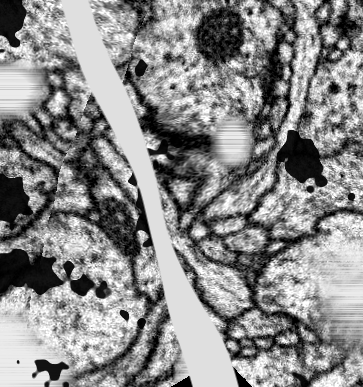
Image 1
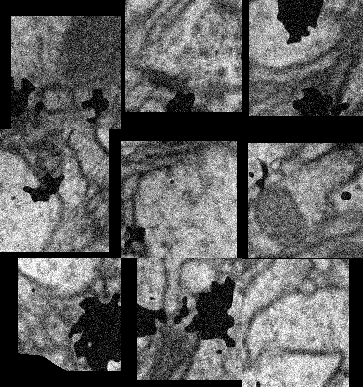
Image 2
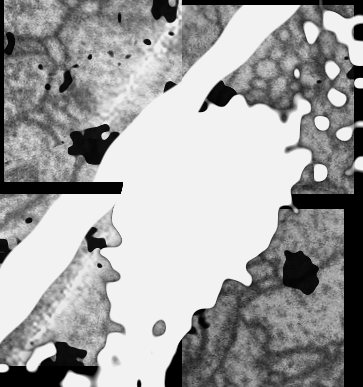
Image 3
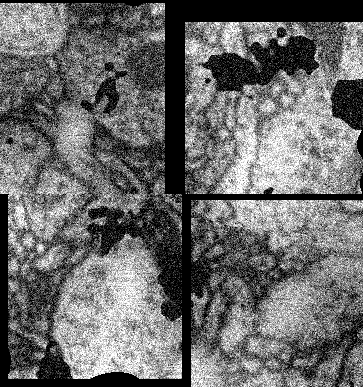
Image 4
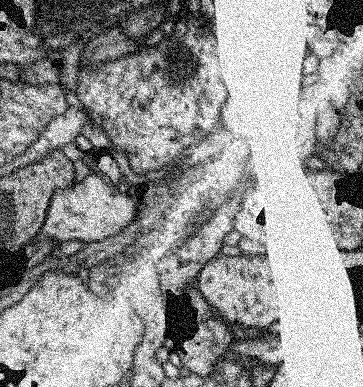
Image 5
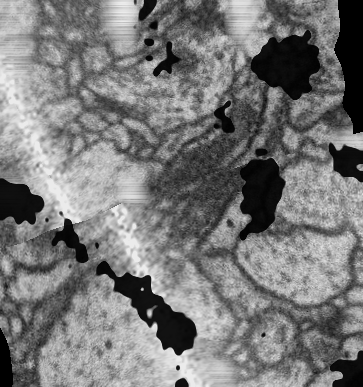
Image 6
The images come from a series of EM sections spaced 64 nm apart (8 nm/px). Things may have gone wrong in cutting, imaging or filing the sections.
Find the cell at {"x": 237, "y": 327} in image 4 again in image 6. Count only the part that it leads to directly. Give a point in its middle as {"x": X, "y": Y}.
{"x": 275, "y": 337}

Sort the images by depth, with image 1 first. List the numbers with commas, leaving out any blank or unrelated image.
1, 4, 3, 5, 6, 2

